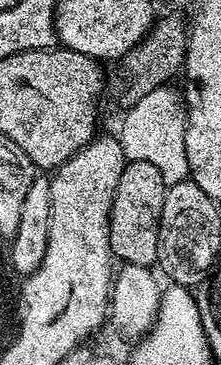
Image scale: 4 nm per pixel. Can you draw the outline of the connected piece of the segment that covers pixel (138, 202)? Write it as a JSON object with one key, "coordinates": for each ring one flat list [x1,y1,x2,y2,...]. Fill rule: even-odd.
{"coordinates":[[143,160,126,161,109,213,109,252,118,263,152,267,159,252,159,220,167,187,163,176]]}

